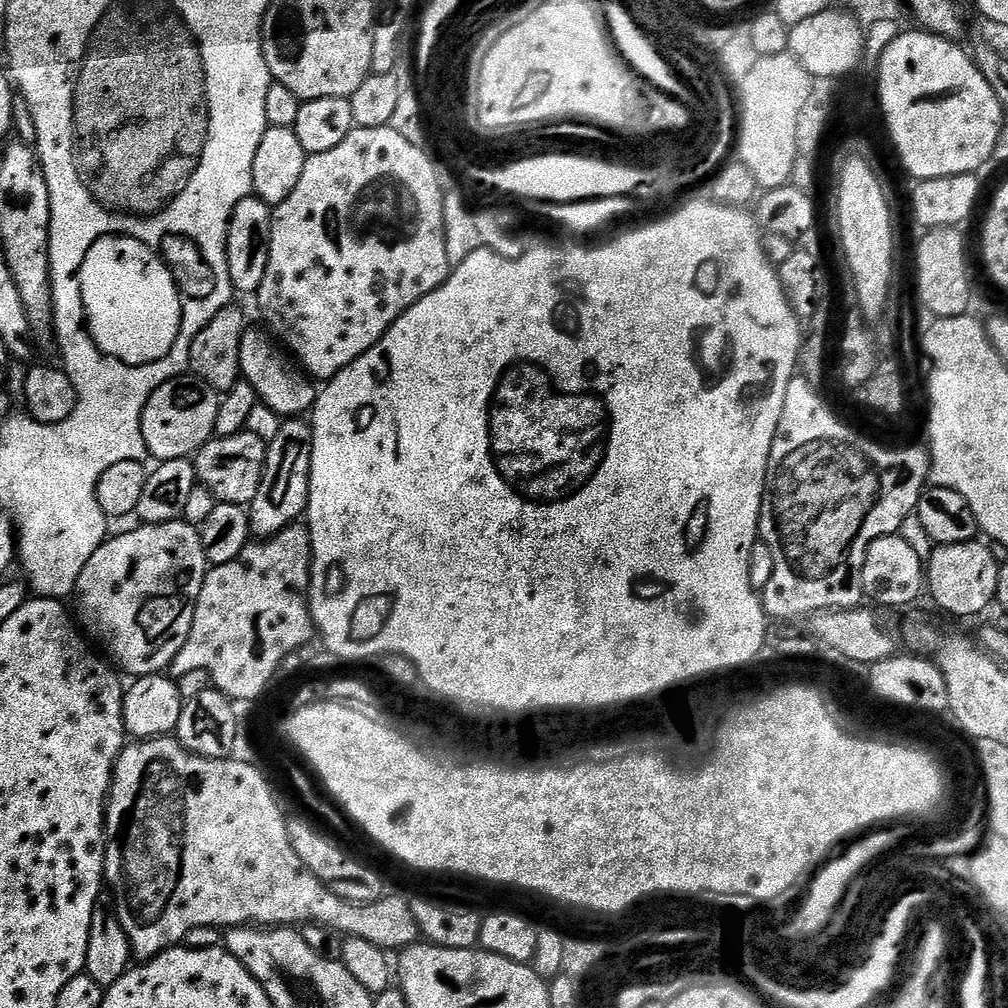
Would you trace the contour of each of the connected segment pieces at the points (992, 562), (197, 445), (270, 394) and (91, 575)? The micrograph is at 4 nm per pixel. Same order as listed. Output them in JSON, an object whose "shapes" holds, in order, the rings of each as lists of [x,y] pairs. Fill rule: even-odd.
{"shapes":[[[[979,539],[967,540],[965,544],[941,544],[933,547],[932,557],[926,560],[926,592],[932,595],[932,600],[944,612],[952,616],[976,616],[988,607],[995,605],[998,590],[998,576],[1001,561],[987,548],[987,543],[980,544]]],[[[181,374],[158,386],[142,410],[142,438],[146,438],[149,457],[156,462],[195,457],[213,439],[220,398],[221,393],[195,374]]],[[[245,331],[240,351],[241,377],[254,386],[259,403],[274,410],[282,418],[300,418],[311,413],[316,405],[317,385],[303,371],[298,370],[297,365],[283,351],[280,353],[276,349],[277,341],[267,331],[264,332]]],[[[182,518],[174,522],[145,524],[140,529],[135,530],[124,536],[110,538],[106,540],[103,546],[94,552],[86,566],[83,567],[82,574],[76,583],[76,599],[78,598],[77,617],[81,625],[90,632],[89,637],[93,641],[100,641],[104,644],[107,657],[113,665],[116,665],[122,672],[123,670],[130,674],[129,676],[139,678],[141,676],[157,675],[165,671],[173,662],[174,658],[185,645],[186,638],[189,637],[190,628],[193,626],[194,610],[197,606],[198,594],[201,593],[201,582],[205,578],[208,569],[208,563],[204,556],[204,548],[201,546],[200,529],[195,524],[186,523]]]]}

